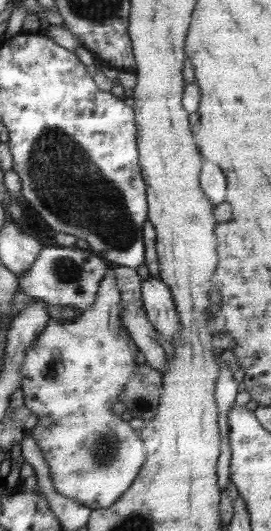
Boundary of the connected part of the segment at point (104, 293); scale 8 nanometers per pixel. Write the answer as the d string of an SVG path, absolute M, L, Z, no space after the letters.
M109 265L104 279L101 279L92 308L82 313L76 321L50 321L37 342L27 351L23 362L21 390L24 405L38 417L39 421L32 429L33 439L39 443L49 462L55 489L90 510L103 509L115 503L132 485L145 459L140 435L109 411L129 381L129 375L133 375L138 365L133 359L139 353L124 323L120 321L120 291L112 269L113 266Z

